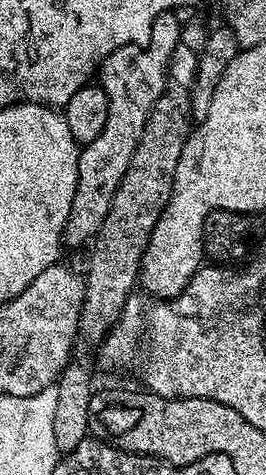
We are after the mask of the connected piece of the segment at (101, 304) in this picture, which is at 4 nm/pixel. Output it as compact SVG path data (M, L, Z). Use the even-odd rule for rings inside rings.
M199 22L186 23L182 27L180 43L185 49L171 55L167 86L150 110L149 120L142 130L137 148L134 149L133 159L114 193L109 213L92 241L89 268L84 277L78 336L68 366L59 374L55 385L57 405L53 416L53 434L60 453L72 451L90 433L89 400L95 393L92 352L106 341L107 335L123 313L124 305L134 291L132 288L138 283L139 269L149 236L171 198L177 162L193 129L191 90L199 63L199 55L195 49L202 47L206 35L206 28ZM186 46L193 50L186 50Z

